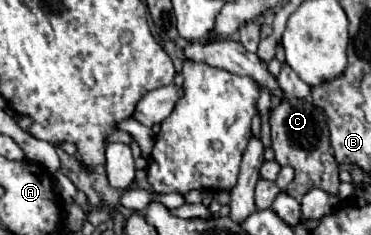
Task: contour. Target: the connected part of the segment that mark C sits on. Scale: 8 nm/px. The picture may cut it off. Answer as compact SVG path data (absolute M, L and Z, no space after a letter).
M283 98L277 108L269 114L271 138L275 160L281 166L295 168L295 180L289 184L287 194L301 200L311 188L321 188L329 194L337 194L339 188L339 166L331 152L331 136L327 130L327 118L311 98Z

